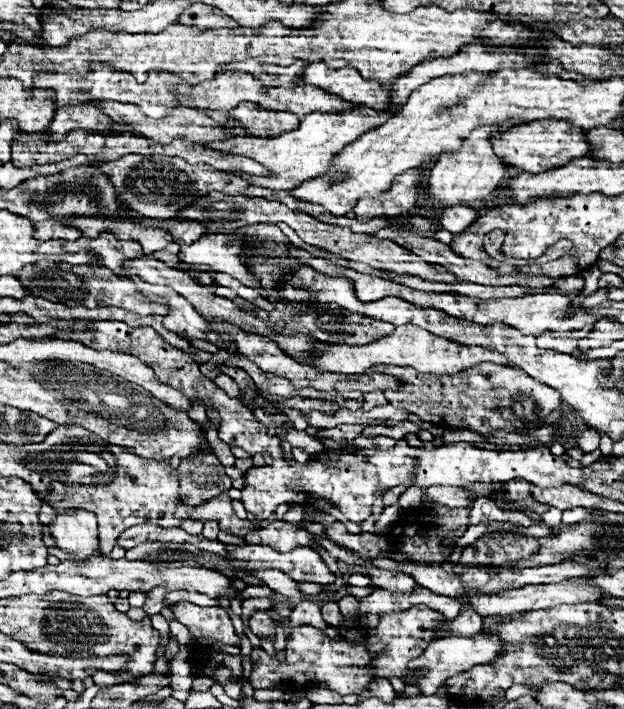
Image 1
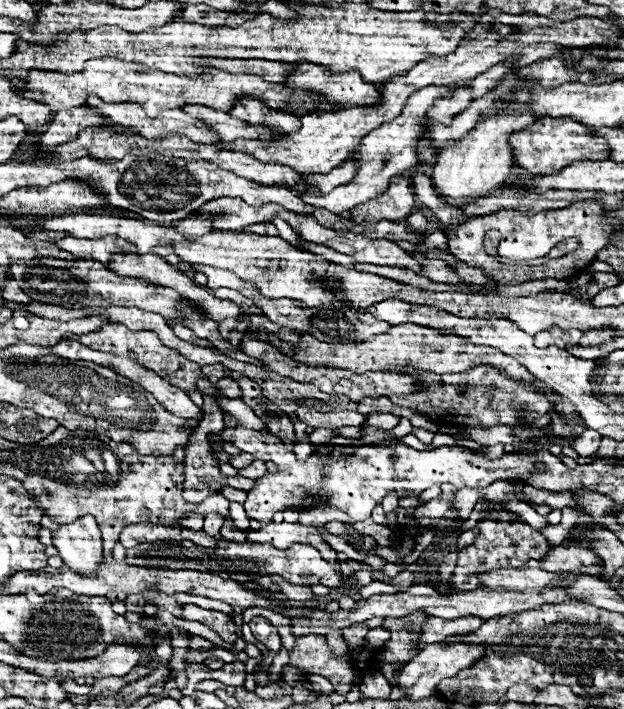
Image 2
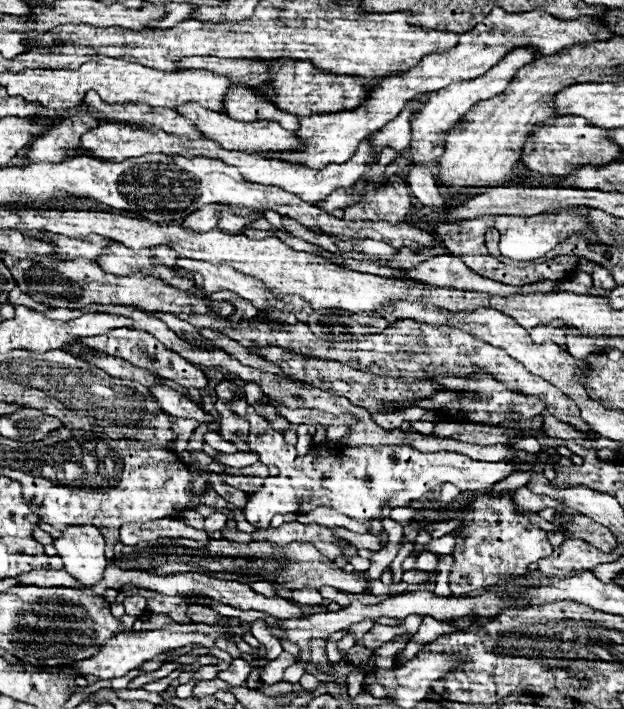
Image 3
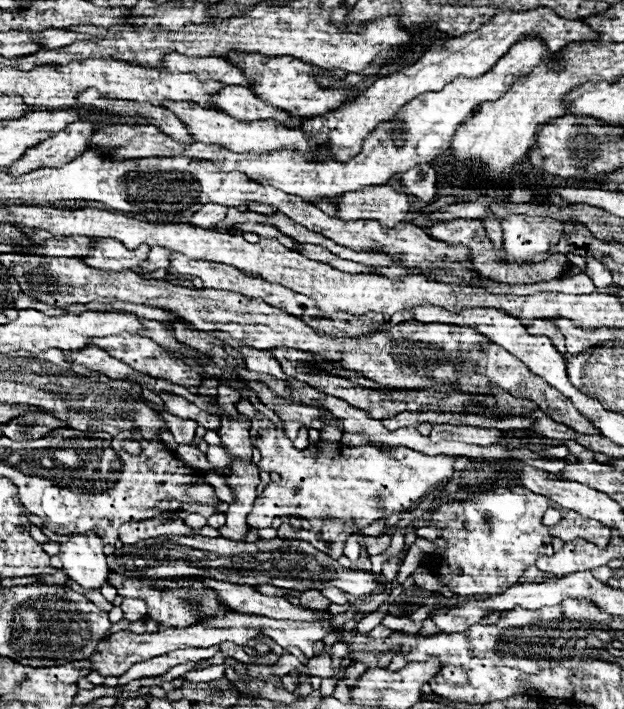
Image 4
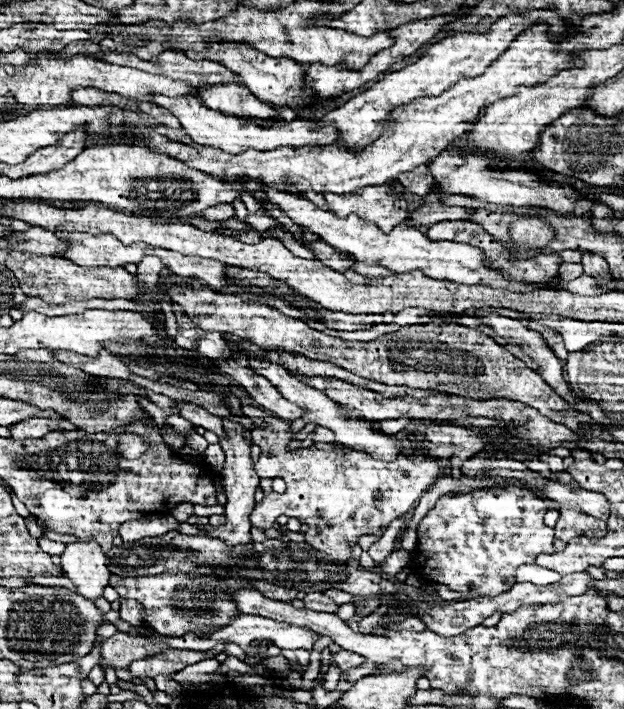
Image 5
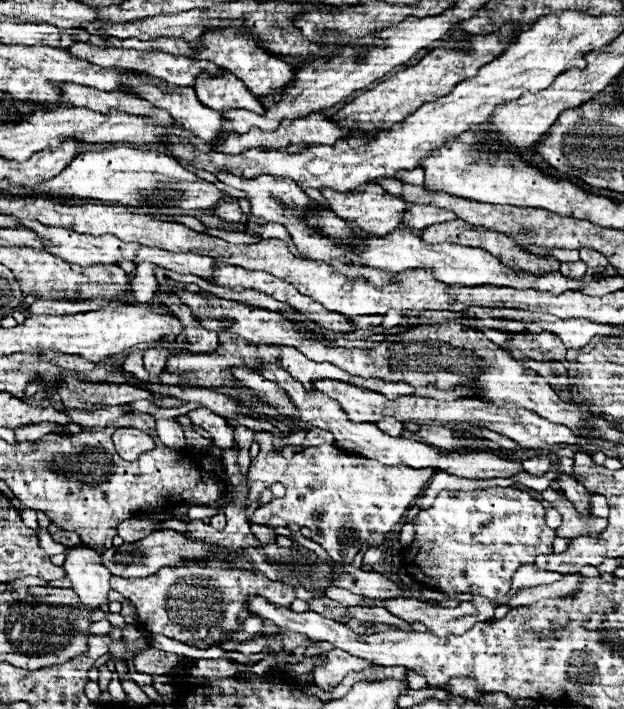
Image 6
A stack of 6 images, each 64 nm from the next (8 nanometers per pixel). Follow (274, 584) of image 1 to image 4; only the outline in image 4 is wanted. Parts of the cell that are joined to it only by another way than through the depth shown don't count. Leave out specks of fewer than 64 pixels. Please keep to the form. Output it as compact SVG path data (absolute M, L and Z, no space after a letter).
M304 592L300 596L300 602L304 608L310 608L310 610L328 610L332 604L326 596L322 596L322 592Z

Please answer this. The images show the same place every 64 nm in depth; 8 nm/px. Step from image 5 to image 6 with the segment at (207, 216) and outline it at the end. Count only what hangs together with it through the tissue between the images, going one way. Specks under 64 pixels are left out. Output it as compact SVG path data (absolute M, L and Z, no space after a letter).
M226 202L226 204L220 204L218 208L210 210L210 214L214 216L220 216L222 220L226 222L240 222L242 220L242 208L234 202Z

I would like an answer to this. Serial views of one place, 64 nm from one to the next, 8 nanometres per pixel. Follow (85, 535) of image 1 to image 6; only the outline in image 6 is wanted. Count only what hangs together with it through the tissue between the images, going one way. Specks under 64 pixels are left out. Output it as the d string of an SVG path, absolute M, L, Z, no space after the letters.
M90 546L70 548L64 570L66 578L72 582L72 590L90 612L96 612L102 604L108 604L112 574L100 564L100 552Z

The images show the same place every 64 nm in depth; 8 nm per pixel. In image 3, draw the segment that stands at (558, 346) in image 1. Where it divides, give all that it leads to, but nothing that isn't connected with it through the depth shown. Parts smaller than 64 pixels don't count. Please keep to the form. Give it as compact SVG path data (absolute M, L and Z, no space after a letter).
M548 324L538 325L536 328L531 329L529 334L536 344L540 344L547 339L554 342L557 338L563 339L564 337L564 341L566 338L564 328L552 327Z

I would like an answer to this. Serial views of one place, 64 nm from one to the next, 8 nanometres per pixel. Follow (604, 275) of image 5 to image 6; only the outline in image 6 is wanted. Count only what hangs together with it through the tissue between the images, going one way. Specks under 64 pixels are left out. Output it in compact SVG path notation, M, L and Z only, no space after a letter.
M580 248L578 252L580 252L580 260L586 262L588 268L606 268L608 266L608 260L592 248Z

